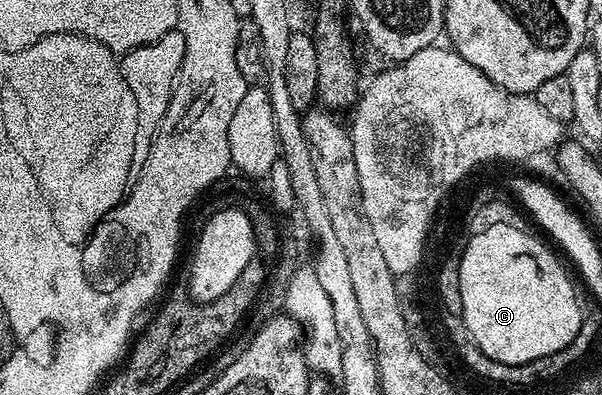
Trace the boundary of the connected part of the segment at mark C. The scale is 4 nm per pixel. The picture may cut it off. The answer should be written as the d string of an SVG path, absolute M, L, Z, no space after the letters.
M495 224L490 226L484 233L478 234L472 232L469 235L468 245L465 246L464 252L459 253L460 258L460 285L462 286L462 314L469 335L472 336L473 342L481 348L482 352L488 356L492 356L494 362L522 364L528 363L532 359L542 358L543 355L554 354L555 351L562 350L580 330L582 319L582 308L576 301L576 288L572 285L572 280L568 275L569 269L556 268L556 260L552 260L552 256L548 256L548 252L544 252L544 248L540 248L540 244L536 244L536 240L528 240L528 236L520 236L520 232L512 232L512 228Z

